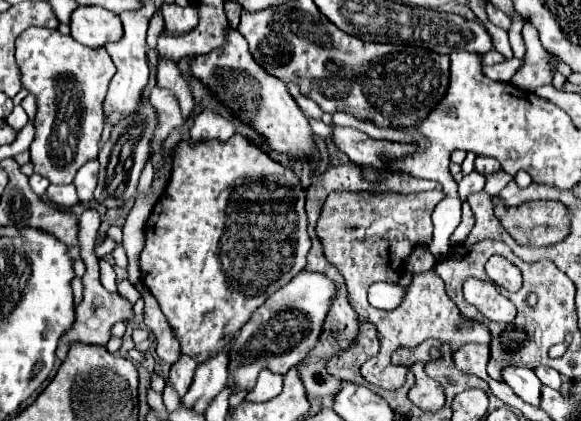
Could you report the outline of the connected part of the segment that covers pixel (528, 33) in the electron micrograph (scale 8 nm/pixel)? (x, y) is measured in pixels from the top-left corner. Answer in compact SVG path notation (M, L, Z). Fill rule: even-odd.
M529 22L523 24L523 39L526 46L525 60L517 74L511 78L511 84L527 92L533 92L539 86L553 82L553 74L557 72L555 54L547 52L541 46L537 30Z

